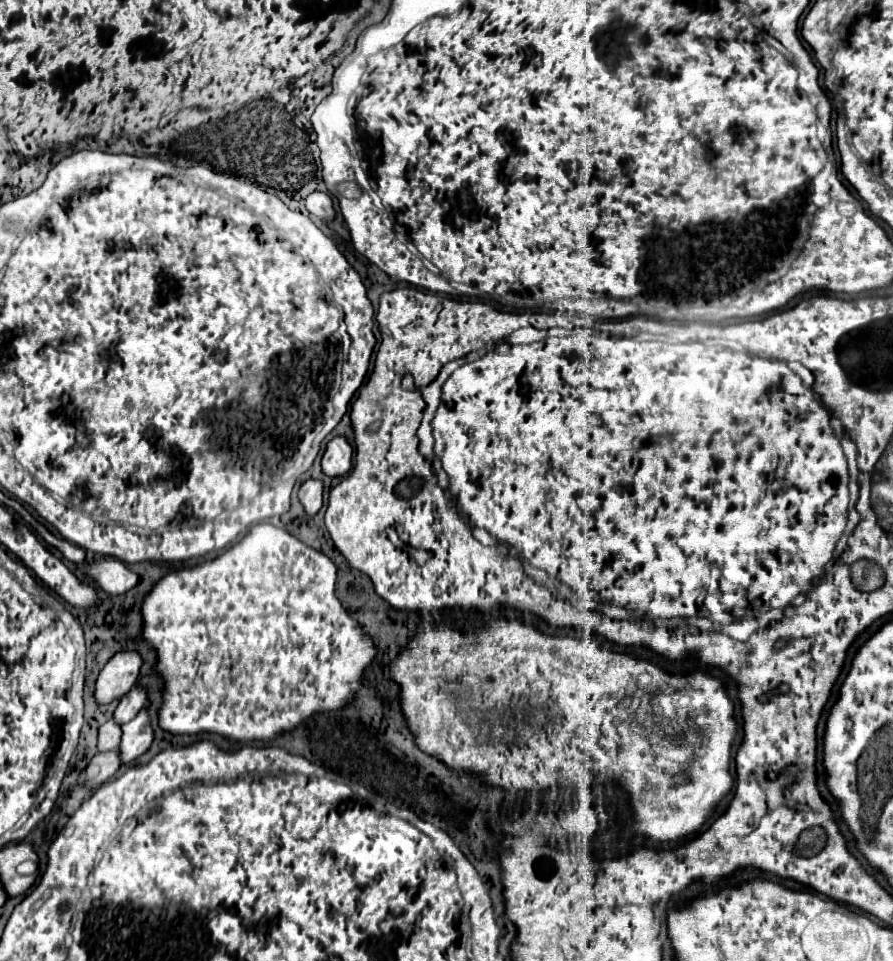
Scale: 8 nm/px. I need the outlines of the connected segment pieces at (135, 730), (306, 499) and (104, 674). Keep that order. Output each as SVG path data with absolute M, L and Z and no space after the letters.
M143 708L131 722L121 726L123 736L119 744L121 762L127 764L135 760L137 756L145 754L153 744L153 728L151 728L151 716L149 708Z
M307 480L299 490L299 500L309 516L315 516L323 506L323 482Z
M133 650L117 652L97 678L97 688L95 688L97 700L101 704L107 704L129 692L139 678L141 666L143 666L143 658L139 652Z

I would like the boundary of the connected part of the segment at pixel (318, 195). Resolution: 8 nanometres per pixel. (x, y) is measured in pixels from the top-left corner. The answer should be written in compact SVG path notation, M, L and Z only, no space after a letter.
M313 192L307 196L305 206L311 214L315 214L317 218L321 218L323 222L331 222L335 218L335 210L333 210L333 202L329 194L323 192Z

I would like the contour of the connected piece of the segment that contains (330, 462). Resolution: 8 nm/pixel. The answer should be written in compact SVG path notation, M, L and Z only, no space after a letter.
M343 436L333 438L325 448L321 464L327 476L345 476L353 464L353 448L347 442L347 438Z

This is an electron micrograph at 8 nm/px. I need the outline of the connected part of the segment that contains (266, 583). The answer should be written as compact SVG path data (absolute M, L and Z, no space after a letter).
M265 522L265 524L253 526L251 532L239 544L229 548L219 558L205 561L201 563L201 566L171 570L163 580L159 580L157 586L153 588L153 592L143 602L143 620L145 620L143 638L149 640L149 644L157 650L157 654L159 654L157 672L163 674L163 678L165 678L165 690L167 690L165 704L159 712L161 728L171 734L215 732L215 734L223 734L223 736L227 736L231 740L239 740L239 742L269 740L279 732L295 728L305 718L309 718L313 712L327 712L327 710L341 708L341 704L353 702L355 692L359 690L359 678L361 678L365 666L373 660L375 648L371 646L371 640L365 638L365 634L361 634L357 624L347 616L345 608L337 600L335 574L337 574L337 568L325 554L305 546L301 540L297 540L283 528L277 528L277 526Z

